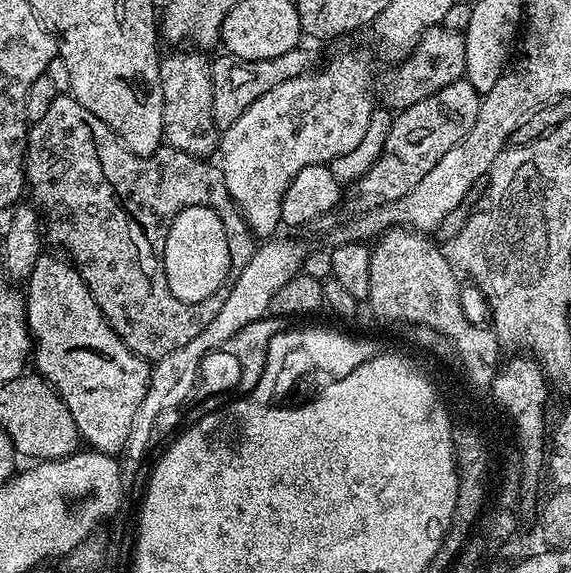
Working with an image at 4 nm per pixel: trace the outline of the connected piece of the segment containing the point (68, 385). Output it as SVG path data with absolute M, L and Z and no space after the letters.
M43 254L39 256L36 266L32 270L30 279L24 284L24 299L26 301L26 327L30 330L30 338L32 341L32 364L35 364L37 375L43 380L47 380L57 392L59 398L68 406L68 410L72 414L72 418L78 427L78 435L83 441L86 440L91 449L95 452L103 452L105 456L117 457L123 451L128 442L128 434L132 430L132 418L136 418L140 402L144 402L146 387L150 385L151 365L143 360L141 356L136 355L132 350L128 350L128 346L124 346L124 342L116 334L116 330L112 330L112 326L104 318L104 314L100 310L100 306L96 302L96 298L92 298L92 294L88 290L88 286L84 282L82 275L78 273L78 269L74 267L69 259L61 260L58 256L49 256Z

